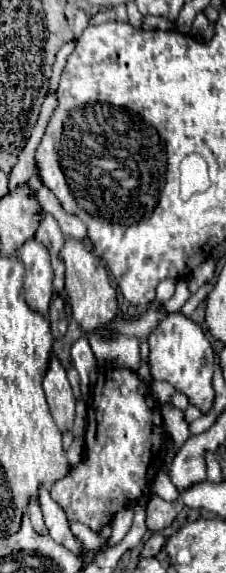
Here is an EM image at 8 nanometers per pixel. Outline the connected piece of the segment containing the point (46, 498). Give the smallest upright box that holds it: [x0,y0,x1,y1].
[38,484,82,552]

